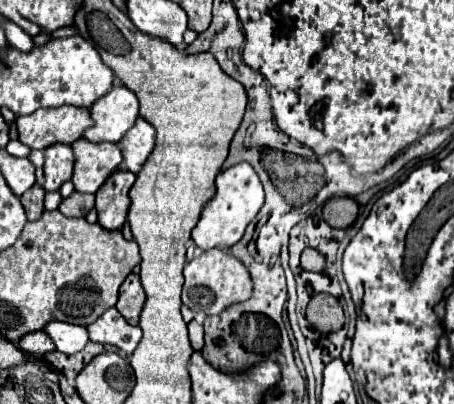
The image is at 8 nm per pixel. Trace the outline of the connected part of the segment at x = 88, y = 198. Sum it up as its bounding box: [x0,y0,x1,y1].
[59,192,95,216]

